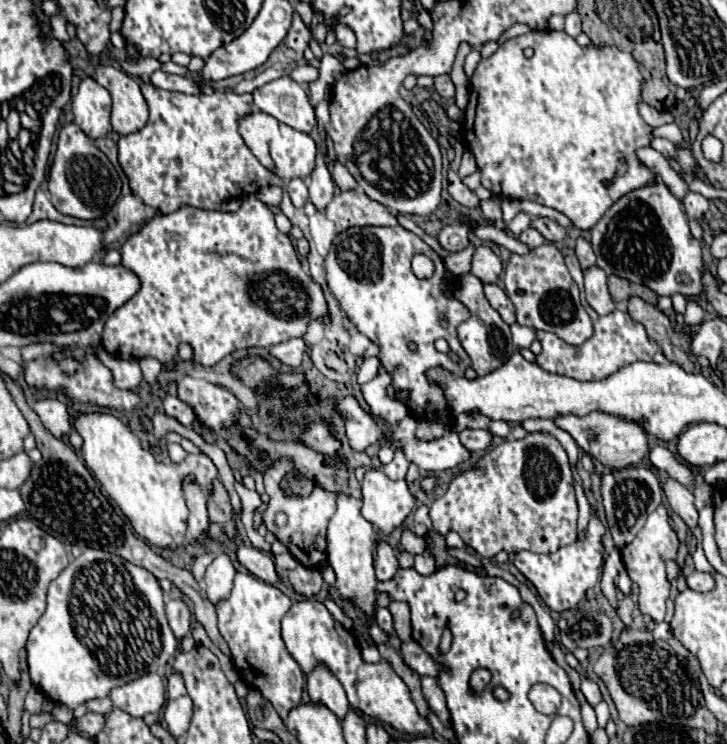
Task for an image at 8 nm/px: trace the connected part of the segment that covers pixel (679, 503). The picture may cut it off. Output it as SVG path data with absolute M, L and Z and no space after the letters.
M667 478L667 482L663 484L663 492L667 496L669 506L683 518L683 522L689 528L697 526L697 508L693 502L693 492L685 486L681 486L677 480Z

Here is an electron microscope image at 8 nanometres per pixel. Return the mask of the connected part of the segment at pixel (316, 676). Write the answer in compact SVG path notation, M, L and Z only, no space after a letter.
M319 666L313 674L307 676L307 694L313 704L327 706L339 720L345 720L349 712L349 702L341 682L329 670Z

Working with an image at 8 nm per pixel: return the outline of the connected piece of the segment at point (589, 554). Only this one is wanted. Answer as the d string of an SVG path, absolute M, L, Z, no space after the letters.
M591 512L585 538L577 538L577 542L559 548L555 554L533 554L527 550L517 552L513 564L537 588L541 600L549 606L549 610L565 612L577 608L585 600L585 592L601 580L603 554L605 554L603 534L605 534L605 526L597 518L597 514Z

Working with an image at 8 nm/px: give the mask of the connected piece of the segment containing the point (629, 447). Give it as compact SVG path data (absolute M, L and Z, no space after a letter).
M569 414L569 418L555 418L555 424L565 432L569 432L579 444L579 448L583 448L583 452L587 452L591 458L599 460L605 468L623 470L639 464L647 456L649 436L645 434L643 426L625 422L621 418L613 418L611 414L587 414L585 418Z

